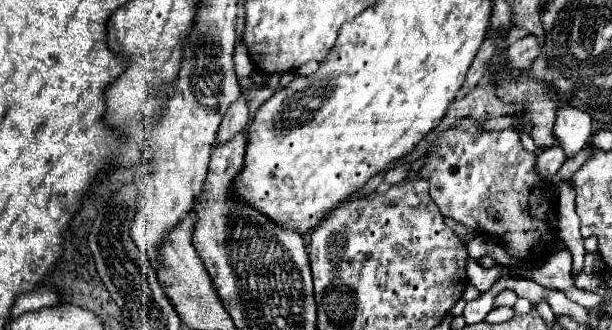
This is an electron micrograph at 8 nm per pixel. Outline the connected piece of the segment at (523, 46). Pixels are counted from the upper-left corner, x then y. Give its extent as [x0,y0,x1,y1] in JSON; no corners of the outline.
[508,36,540,70]

